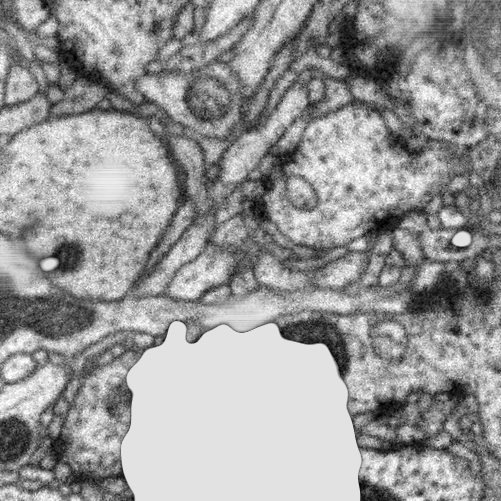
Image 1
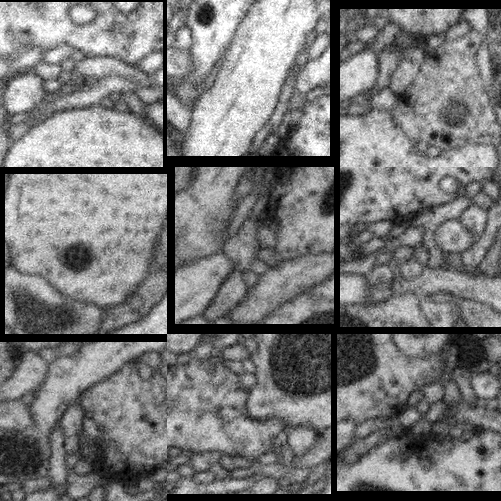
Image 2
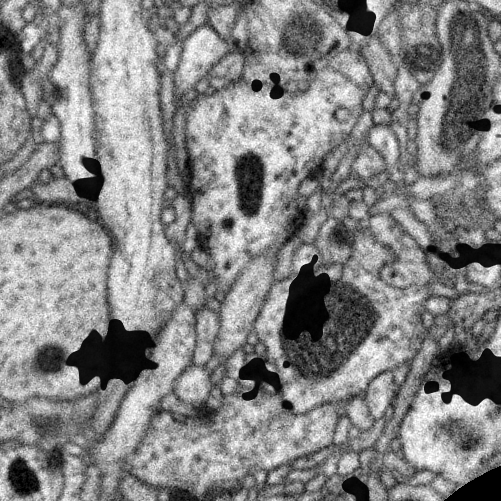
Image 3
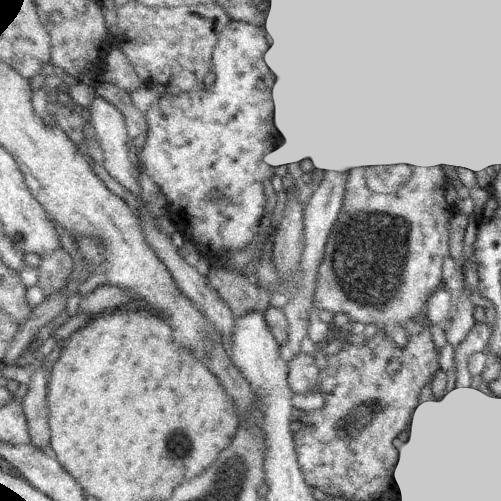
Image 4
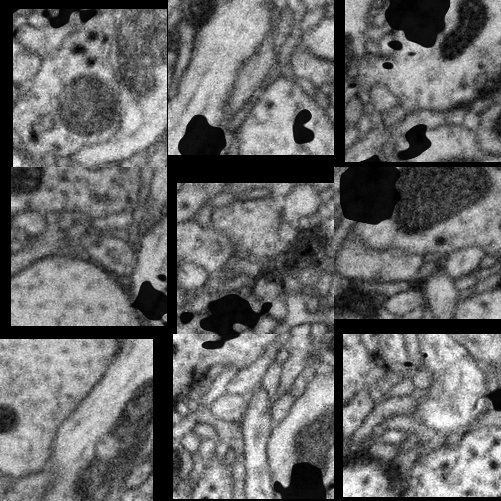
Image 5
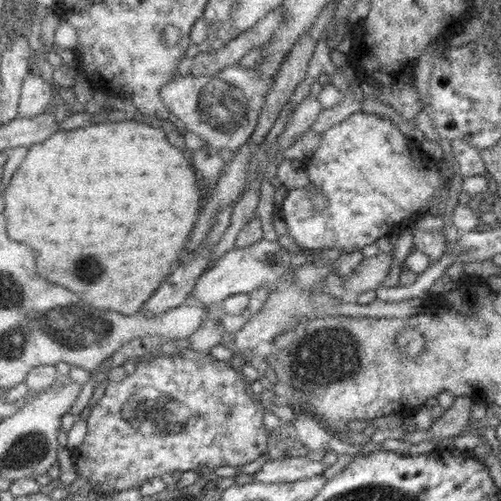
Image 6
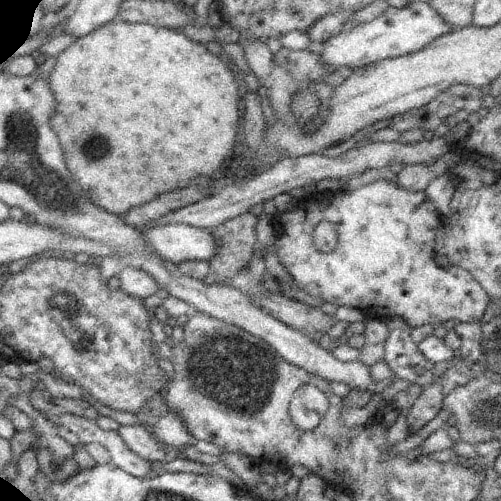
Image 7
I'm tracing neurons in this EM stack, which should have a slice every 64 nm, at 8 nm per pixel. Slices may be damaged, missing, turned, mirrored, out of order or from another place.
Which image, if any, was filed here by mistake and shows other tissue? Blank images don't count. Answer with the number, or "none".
none

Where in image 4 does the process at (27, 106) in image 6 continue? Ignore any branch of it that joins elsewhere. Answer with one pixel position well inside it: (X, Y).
(9, 423)

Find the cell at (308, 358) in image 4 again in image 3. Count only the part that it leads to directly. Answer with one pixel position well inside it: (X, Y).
(193, 386)

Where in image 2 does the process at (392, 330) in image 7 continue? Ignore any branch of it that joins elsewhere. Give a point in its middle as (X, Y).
(451, 236)

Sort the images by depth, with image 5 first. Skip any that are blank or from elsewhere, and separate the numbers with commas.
5, 3, 2, 4, 7, 1, 6

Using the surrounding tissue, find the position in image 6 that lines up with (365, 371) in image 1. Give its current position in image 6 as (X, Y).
(385, 376)

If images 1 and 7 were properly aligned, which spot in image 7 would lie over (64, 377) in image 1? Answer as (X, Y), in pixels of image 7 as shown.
(25, 247)

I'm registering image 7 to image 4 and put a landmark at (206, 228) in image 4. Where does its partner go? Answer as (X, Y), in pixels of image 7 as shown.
(297, 223)

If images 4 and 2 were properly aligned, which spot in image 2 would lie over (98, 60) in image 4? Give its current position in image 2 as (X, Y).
(408, 41)

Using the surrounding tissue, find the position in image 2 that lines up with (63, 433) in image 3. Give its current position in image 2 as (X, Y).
(46, 328)

